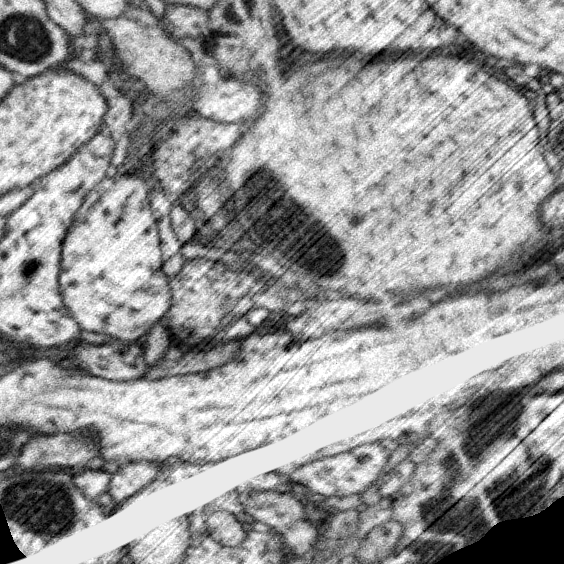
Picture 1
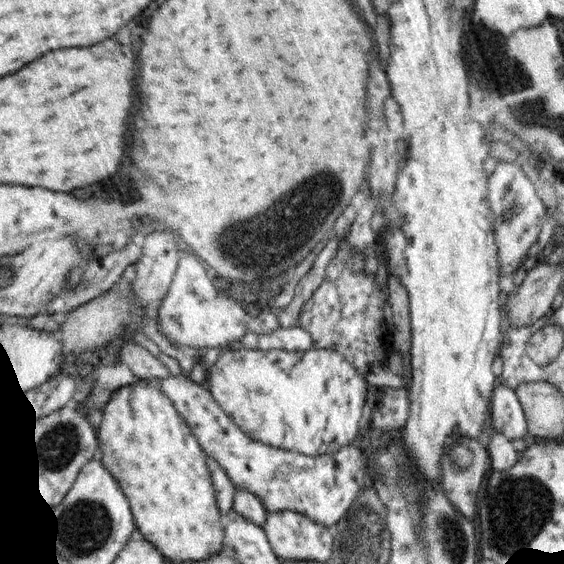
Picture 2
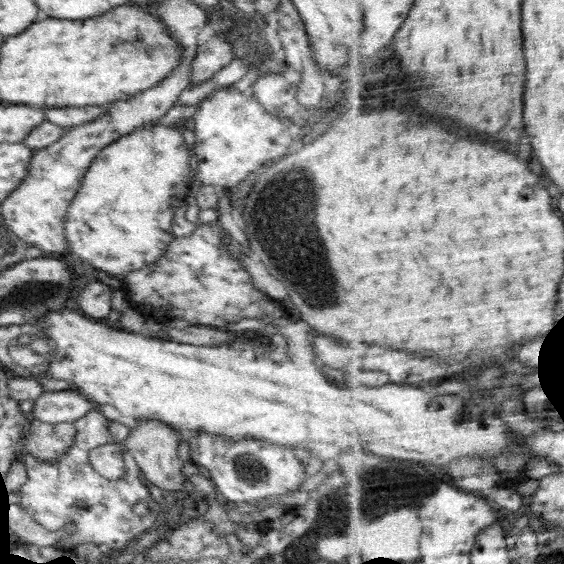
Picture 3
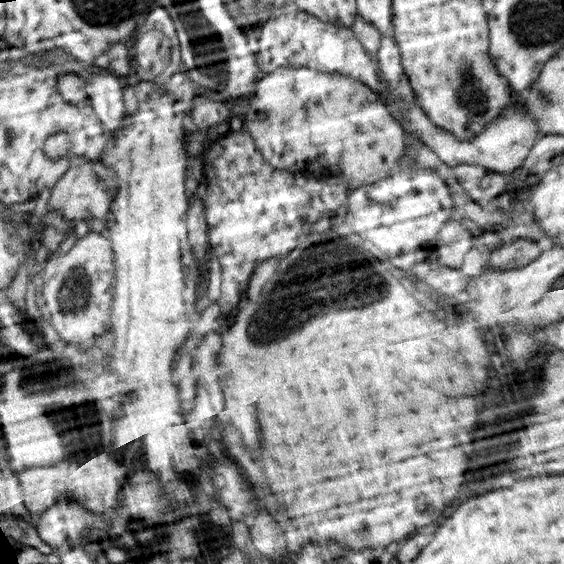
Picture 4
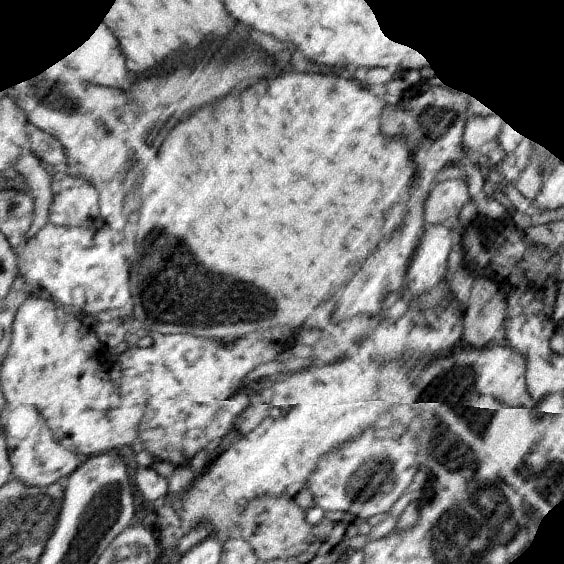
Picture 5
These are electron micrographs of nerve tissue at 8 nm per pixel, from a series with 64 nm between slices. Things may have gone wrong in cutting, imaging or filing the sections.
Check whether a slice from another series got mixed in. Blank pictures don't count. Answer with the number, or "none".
none

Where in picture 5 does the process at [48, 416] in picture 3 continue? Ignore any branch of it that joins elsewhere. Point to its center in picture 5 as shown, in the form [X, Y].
[199, 563]

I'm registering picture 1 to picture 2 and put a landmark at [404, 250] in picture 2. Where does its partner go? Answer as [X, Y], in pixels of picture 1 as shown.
[279, 345]

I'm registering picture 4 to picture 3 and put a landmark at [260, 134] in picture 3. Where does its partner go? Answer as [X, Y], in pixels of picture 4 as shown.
[406, 242]

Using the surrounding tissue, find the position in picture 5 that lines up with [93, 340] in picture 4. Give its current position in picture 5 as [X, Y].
[397, 439]

